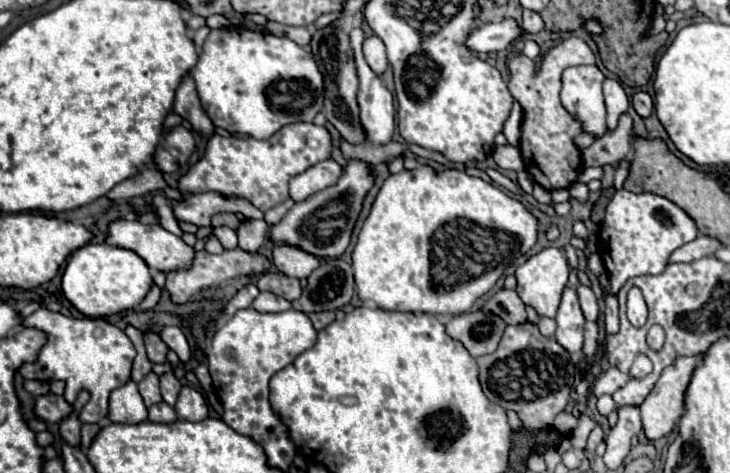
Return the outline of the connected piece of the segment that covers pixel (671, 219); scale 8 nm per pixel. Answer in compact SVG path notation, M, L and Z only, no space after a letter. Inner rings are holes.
M618 190L606 206L606 216L598 232L598 252L606 266L610 292L618 296L620 286L638 274L662 274L674 250L698 238L698 226L680 206L658 194L634 194Z

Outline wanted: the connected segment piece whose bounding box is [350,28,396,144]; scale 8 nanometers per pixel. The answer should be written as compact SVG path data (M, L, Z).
M354 28L350 32L350 42L354 48L354 62L360 78L360 92L358 92L360 120L364 124L368 140L386 144L390 142L396 130L392 92L384 86L382 78L368 66L362 54L362 40L364 32L360 28Z

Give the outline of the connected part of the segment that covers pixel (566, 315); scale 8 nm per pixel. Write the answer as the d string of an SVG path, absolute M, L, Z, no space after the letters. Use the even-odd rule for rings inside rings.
M566 288L562 294L562 302L556 314L558 330L556 330L556 340L570 352L570 354L580 354L584 346L584 314L578 304L578 296L574 288Z

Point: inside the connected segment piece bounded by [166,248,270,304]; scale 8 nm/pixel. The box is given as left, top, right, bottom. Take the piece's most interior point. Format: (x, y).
(208, 269)

